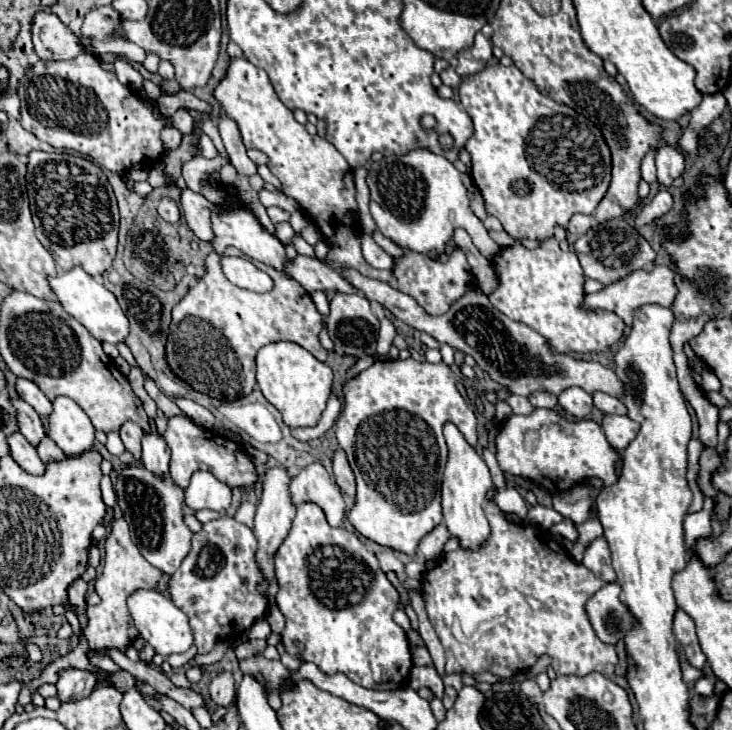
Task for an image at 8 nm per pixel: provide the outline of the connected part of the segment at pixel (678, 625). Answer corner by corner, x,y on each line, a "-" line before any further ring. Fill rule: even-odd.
678,609
676,617
674,617
674,635
676,635
676,641
680,643
680,647
686,655
686,661
692,667
702,669
706,663
706,655
700,649
700,643
696,637
696,625
694,625
692,617
686,615
682,609

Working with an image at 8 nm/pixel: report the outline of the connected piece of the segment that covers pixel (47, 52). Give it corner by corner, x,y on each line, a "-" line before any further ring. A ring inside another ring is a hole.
36,13
32,23
32,39
38,57
44,61
74,59
82,53
90,53
54,13

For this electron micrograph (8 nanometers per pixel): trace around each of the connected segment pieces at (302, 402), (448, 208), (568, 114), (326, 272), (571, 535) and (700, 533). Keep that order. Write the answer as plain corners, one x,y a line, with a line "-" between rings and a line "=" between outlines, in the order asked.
278,341
262,347
258,351
256,363
258,387
262,389
264,397
282,413
284,423
290,429
314,427
320,421
320,415
332,393
332,369
326,363
314,359
300,345
288,341
=
416,149
404,157
384,157
368,169
368,187
372,191
370,213
378,231
402,249
438,259
458,227
468,231
476,249
486,259
492,259
500,249
490,239
482,221
472,213
470,197
458,169
442,155
434,155
428,149
=
490,65
484,71
464,77
460,103
472,117
474,135
466,143
472,157
472,179
486,201
486,213
500,219
504,231
514,239
548,239
554,225
566,227
576,213
592,215
610,185
612,159
600,129
564,103
556,103
538,91
534,81
516,67
=
298,255
294,261
286,261
284,271
290,273
308,293
314,293
314,291
356,293
356,287
350,285
338,271
306,255
=
564,519
564,521
560,521
558,525
554,525
552,531
554,531
554,533
560,533
564,539
568,539
568,541
572,541
572,543
578,541
578,529
576,529
576,525
574,525
570,519
=
700,511
700,513
686,515
684,533
686,533
686,547
688,547
688,549
692,549
692,545
694,545
700,537
710,537
710,535
712,535
710,513
708,513
708,511

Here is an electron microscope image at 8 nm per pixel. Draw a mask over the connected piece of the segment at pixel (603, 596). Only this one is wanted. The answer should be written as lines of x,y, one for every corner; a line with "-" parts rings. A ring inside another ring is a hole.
606,583
586,603
586,613
590,617
594,631
598,633
598,637
604,643
610,643
610,645
616,645
616,641
622,639
634,623
632,615
620,603
618,597
620,597
620,585
618,583

